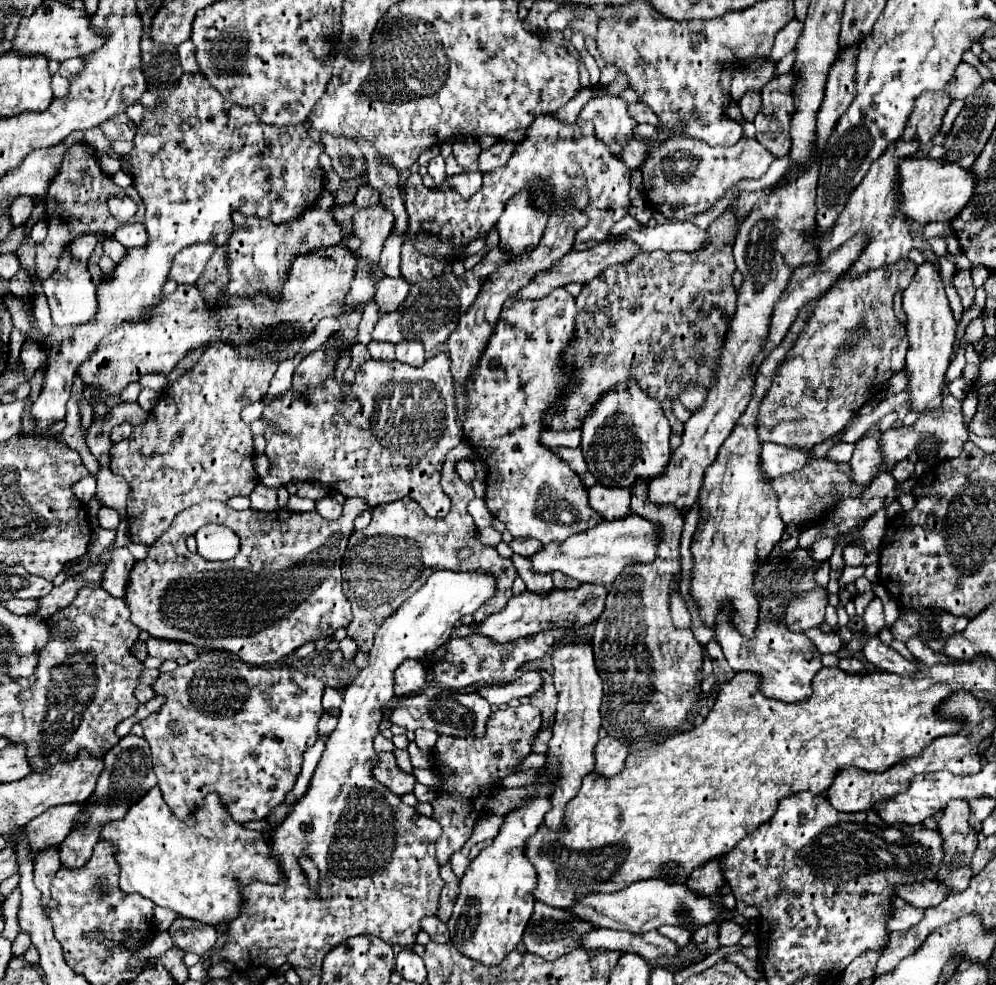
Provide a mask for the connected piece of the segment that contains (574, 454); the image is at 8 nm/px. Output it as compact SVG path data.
M554 446L551 450L560 456L566 464L570 466L577 474L584 473L588 470L583 453L580 448L568 448L564 446Z

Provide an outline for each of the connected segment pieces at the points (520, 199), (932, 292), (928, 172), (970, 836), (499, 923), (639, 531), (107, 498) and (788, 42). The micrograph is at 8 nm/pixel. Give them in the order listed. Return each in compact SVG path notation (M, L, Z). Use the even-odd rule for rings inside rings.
M528 192L512 196L496 224L500 232L500 246L514 258L532 250L540 242L548 222L548 214L540 212L540 208L532 208L530 200L532 196L528 196Z
M924 262L918 266L918 272L904 294L904 312L908 316L908 340L910 350L906 354L906 370L908 370L908 392L912 412L924 414L926 410L934 410L940 406L944 396L944 374L950 364L954 336L956 336L956 320L952 316L952 308L948 304L944 282L938 268L932 262Z
M906 158L900 160L900 182L902 182L902 214L914 222L948 222L956 218L962 208L972 200L976 180L968 168L956 162L934 160L934 158Z
M952 800L952 804L948 804L948 808L944 808L944 812L940 814L940 820L938 820L938 830L944 838L944 862L940 866L938 880L944 882L952 890L952 894L962 892L964 888L968 888L970 878L972 878L970 860L972 860L972 854L978 846L978 834L968 824L968 816L970 816L968 802L966 800Z
M548 772L536 782L538 788L538 796L532 798L524 808L510 812L504 818L504 824L498 832L498 836L494 838L492 846L486 846L468 866L464 878L460 880L460 896L454 904L454 914L448 920L448 930L450 930L450 942L468 958L478 960L486 966L496 966L504 960L504 956L508 952L512 952L516 948L516 944L522 940L524 928L532 916L534 910L534 896L530 894L536 888L536 880L538 874L534 870L534 866L528 862L526 854L524 854L524 842L526 838L530 838L532 834L536 834L538 826L544 822L544 814L550 810L550 792L552 792L552 780L548 776Z
M628 514L626 518L612 520L612 522L604 520L602 524L590 528L588 532L570 536L564 542L546 544L542 550L528 556L528 560L532 562L532 572L540 574L540 576L562 572L564 576L570 576L578 582L610 586L628 564L652 562L658 542L660 540L658 540L656 524L652 524L640 516Z
M100 466L96 474L96 500L104 508L112 508L120 514L120 520L126 520L126 502L130 496L130 488L122 476L112 474L110 468Z
M792 20L788 26L784 26L776 34L776 42L774 42L774 48L770 52L770 60L772 62L780 62L788 52L792 52L800 32L802 32L802 22L798 22L798 20Z

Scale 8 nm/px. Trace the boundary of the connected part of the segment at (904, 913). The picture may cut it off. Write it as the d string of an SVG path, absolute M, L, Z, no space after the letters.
M896 898L894 902L896 902L894 914L892 914L892 920L888 924L890 932L912 928L924 918L924 908L912 908L912 904L908 904L906 900L900 900L900 898Z

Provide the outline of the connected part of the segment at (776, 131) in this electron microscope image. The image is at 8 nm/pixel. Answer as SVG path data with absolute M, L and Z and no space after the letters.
M794 70L770 80L762 90L762 108L754 118L756 140L772 152L772 156L786 156L790 150L790 118L794 112L792 86L796 84Z

